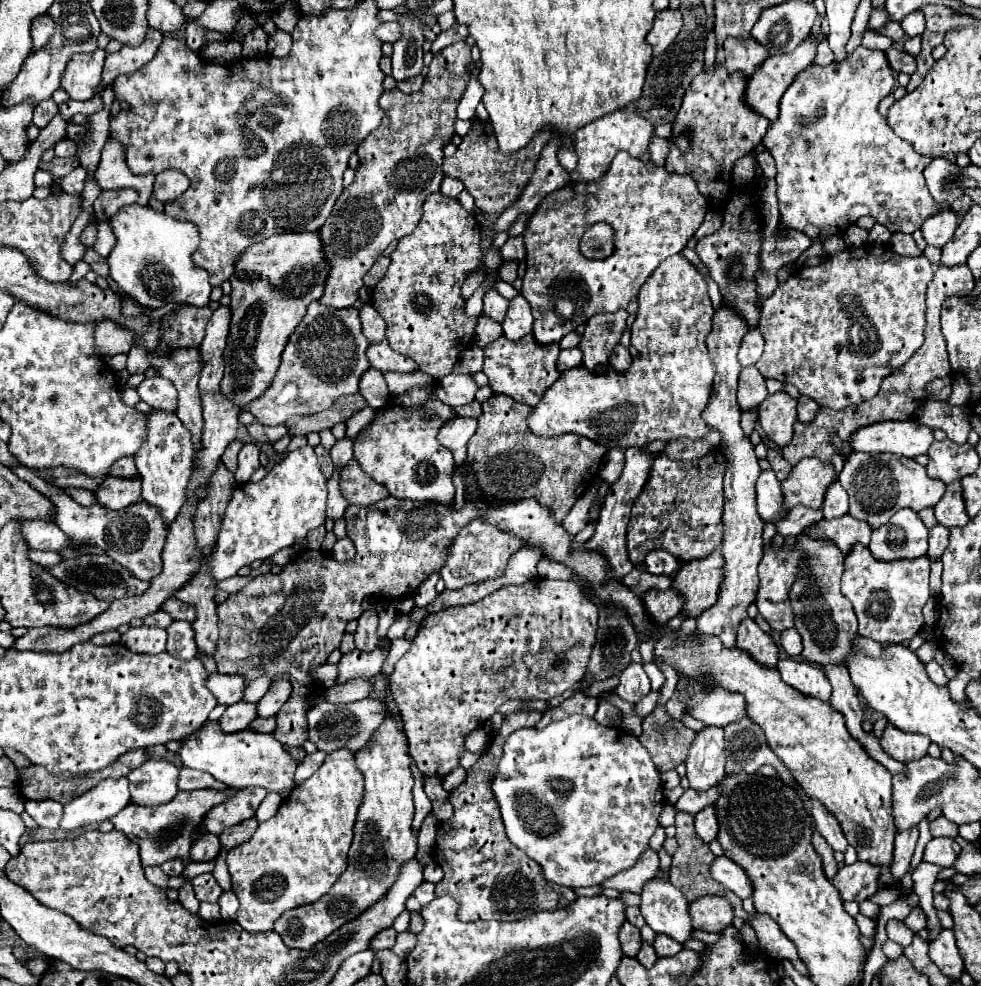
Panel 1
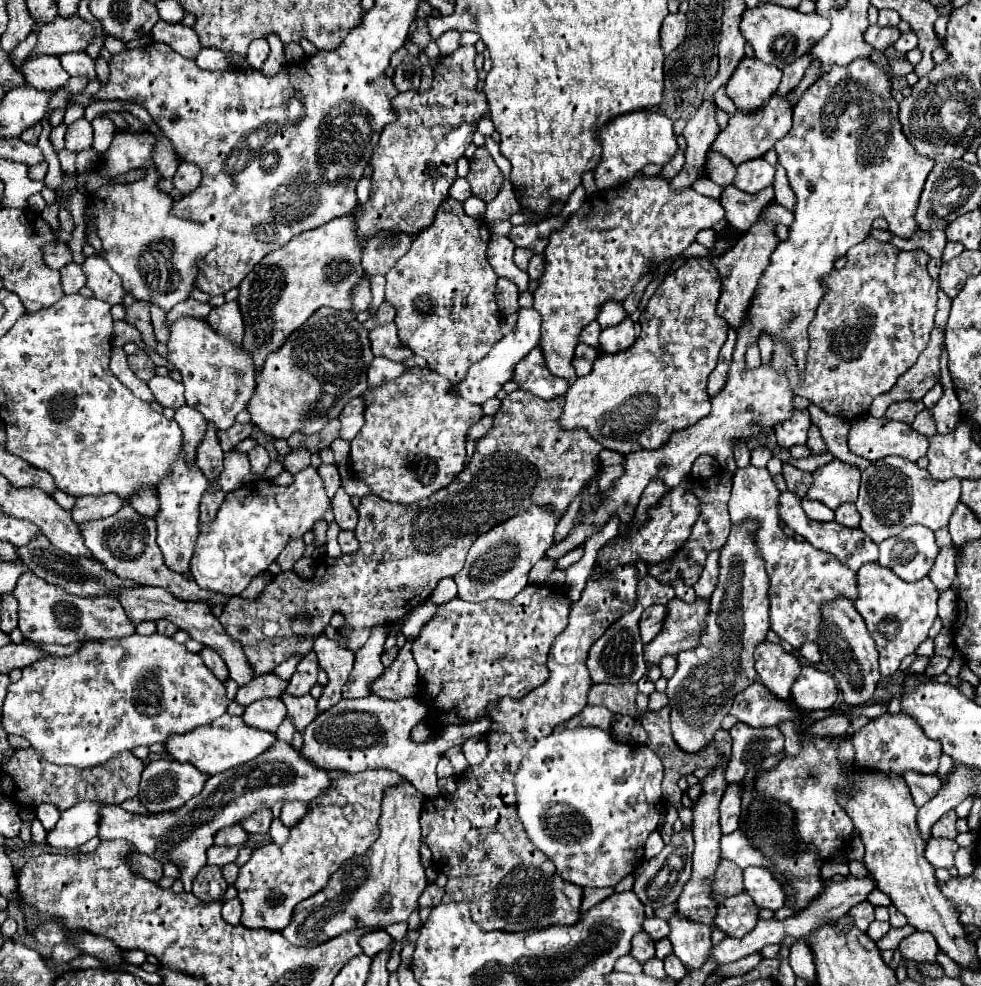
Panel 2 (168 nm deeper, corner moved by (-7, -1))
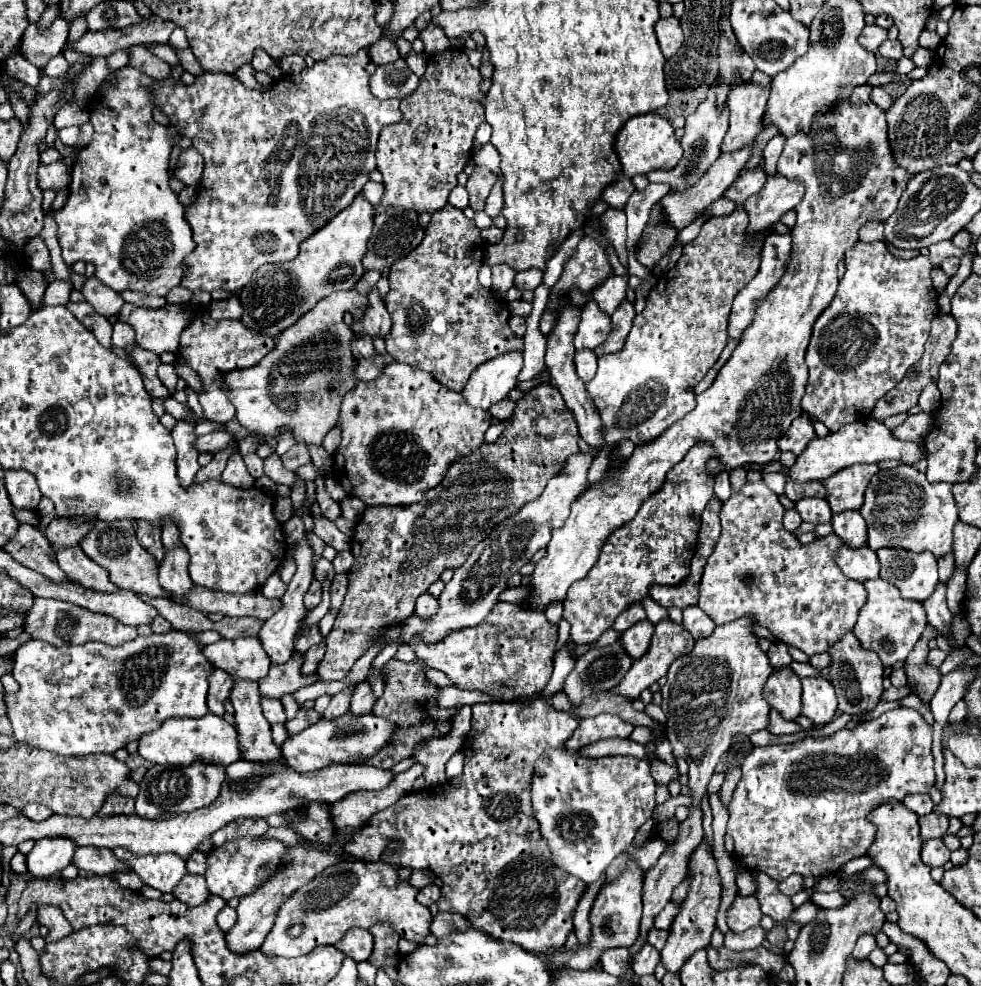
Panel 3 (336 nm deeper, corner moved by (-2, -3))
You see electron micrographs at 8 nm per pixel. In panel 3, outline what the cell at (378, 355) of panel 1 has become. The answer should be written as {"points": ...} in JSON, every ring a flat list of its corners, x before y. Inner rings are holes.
{"points":[[376,287,372,289,372,293,368,295,368,309,364,313,364,319,362,321,354,321,352,325,352,331,358,333,358,335,368,335,372,339,386,339,388,333,390,333,390,315,386,311,386,307,382,305,380,297,378,297,378,291]]}

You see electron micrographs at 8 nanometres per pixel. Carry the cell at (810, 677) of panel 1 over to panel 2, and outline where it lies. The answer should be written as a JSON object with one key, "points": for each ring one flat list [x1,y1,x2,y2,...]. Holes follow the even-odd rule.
{"points":[[805,665,791,693,793,693,793,703,801,711,811,713,819,709,831,709,837,701,839,689,831,675,815,669,813,665]]}

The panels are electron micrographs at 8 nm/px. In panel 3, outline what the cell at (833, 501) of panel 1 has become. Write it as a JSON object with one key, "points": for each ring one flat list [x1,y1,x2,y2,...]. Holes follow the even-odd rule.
{"points":[[844,511,834,515,832,519,834,533,842,537,850,547,866,545,866,521,858,511]]}

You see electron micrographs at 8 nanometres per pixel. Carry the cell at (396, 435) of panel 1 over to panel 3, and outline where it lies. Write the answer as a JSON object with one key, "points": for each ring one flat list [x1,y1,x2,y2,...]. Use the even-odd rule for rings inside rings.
{"points":[[390,363,384,367,382,375,374,381,360,381,360,385,356,385,352,391,348,391,342,399,342,409,340,409,340,419,338,419,338,427,342,427,342,443,338,447,338,451,334,453,334,473,336,473,336,479,342,483,342,487,346,489,348,495,358,495,358,499,366,505,410,505,410,503,416,503,416,501,422,501,424,493,432,487,436,487,446,471,450,469,452,463,456,463,458,459,462,459,464,455,470,455,474,453,480,445,482,445,482,437,484,437,484,431,490,427,490,413,484,411,484,409,478,409,478,407,470,407,464,399,462,393,458,391,452,391,448,389,446,385,440,385,440,381,434,379,434,375,422,371,422,369,416,369,416,367,410,367,406,363]]}

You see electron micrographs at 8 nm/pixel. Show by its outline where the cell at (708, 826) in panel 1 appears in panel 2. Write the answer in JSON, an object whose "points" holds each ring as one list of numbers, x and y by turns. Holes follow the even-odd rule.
{"points":[[729,783,727,785,719,811,721,811,721,831,723,833,733,833,739,827,739,813,741,813,739,783]]}

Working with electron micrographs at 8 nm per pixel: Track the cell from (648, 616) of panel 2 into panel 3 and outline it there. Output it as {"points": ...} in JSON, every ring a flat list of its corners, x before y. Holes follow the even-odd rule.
{"points":[[648,619,638,621,636,625,632,625,622,633,622,645,626,651,630,651,632,659,638,659,646,653,652,633,654,633,654,625]]}

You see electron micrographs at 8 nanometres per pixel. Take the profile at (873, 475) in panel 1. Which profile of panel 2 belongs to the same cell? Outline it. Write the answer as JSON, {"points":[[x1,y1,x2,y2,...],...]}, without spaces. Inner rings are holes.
{"points":[[885,457,875,461,861,473,861,489,857,499,857,511,861,513,861,529,873,543,881,543,899,535,903,527,925,525,931,531,949,525,949,519,959,503,961,483,959,479,935,481,927,469,919,469,917,463,903,457]]}

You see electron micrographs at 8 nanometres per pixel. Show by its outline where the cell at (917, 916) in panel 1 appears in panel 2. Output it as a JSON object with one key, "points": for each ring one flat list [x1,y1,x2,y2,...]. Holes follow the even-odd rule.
{"points":[[905,925,905,927,899,927,899,929,893,929,893,927,891,927,889,933,877,941,877,947,879,947,881,951,885,951,885,949,895,951,895,949,899,947,901,939,905,939,905,937,911,935,911,933,915,933,915,927,911,927,911,925]]}

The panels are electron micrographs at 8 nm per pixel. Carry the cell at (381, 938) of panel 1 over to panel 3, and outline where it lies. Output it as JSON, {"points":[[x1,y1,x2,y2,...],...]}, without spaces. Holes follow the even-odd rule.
{"points":[[352,928,350,933,346,933,342,937,342,941,338,941,336,945,344,955,352,957,354,961,366,961,372,953,372,947,374,947,374,939,372,935,362,928]]}

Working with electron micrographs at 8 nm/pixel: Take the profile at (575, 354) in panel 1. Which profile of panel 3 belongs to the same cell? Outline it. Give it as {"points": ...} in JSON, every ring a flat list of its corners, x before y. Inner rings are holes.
{"points":[[582,349,576,353,574,357,574,365,576,365,576,373,578,377,586,383,594,377,596,373,596,355,590,349]]}

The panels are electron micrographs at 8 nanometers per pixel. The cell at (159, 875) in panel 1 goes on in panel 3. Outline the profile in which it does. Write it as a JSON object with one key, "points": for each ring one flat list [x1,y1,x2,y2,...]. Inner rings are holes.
{"points":[[78,847,78,853,74,853,74,865,80,871,90,871,96,875,132,871,124,861,120,861,112,853,112,849,94,849,94,847]]}

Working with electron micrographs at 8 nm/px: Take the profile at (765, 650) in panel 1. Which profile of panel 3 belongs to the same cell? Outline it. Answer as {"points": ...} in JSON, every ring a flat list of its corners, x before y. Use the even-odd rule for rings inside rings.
{"points":[[776,667,764,685,766,701,788,721,800,715,800,693,800,677,790,667]]}

